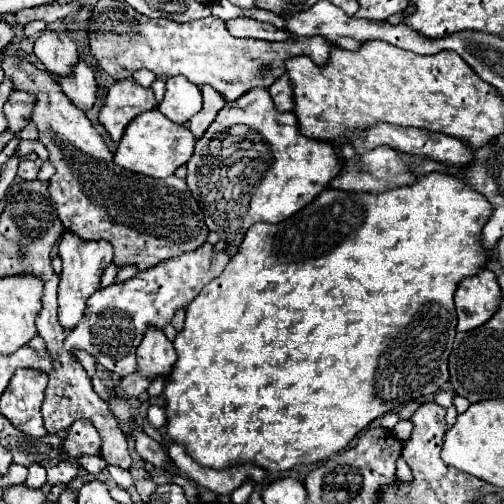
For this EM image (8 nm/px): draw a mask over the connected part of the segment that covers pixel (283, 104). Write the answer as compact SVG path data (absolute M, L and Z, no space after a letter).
M280 76L268 90L274 100L276 110L280 110L280 112L292 110L292 90L290 90L290 80L286 76Z

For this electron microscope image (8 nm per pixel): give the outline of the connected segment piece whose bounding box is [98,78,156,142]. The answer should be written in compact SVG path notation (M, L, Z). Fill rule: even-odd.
M134 78L114 82L106 94L106 102L100 110L100 124L108 130L110 138L118 142L126 124L140 112L152 110L156 106L154 94L150 88L140 86Z

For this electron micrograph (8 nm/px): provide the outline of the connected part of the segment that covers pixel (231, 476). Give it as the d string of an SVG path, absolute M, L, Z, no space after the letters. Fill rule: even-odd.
M170 444L168 446L168 454L174 460L176 468L190 478L192 482L196 482L202 488L208 488L216 494L232 494L236 488L240 488L246 482L252 484L260 484L266 478L266 472L262 468L256 468L252 464L244 464L244 466L236 466L230 470L212 470L212 468L204 468L200 464L196 464L182 446Z

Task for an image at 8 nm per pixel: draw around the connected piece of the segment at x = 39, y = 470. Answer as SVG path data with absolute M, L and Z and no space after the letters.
M32 464L28 468L28 478L26 478L26 486L28 488L42 488L42 484L46 482L46 470L40 464Z

